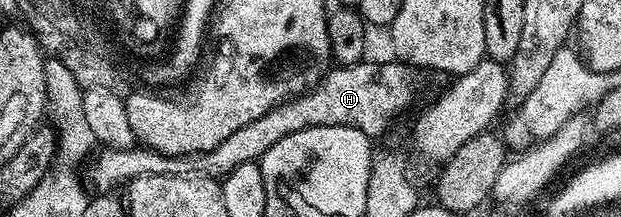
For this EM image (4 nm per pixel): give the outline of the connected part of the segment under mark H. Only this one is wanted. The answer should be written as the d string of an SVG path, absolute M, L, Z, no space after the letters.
M402 62L367 63L332 67L310 90L284 100L282 104L269 110L269 114L261 114L261 118L249 122L249 126L241 126L241 130L229 134L229 138L225 138L225 142L220 142L213 150L200 152L197 156L166 156L142 146L104 147L103 153L90 161L91 184L96 188L94 191L107 194L115 190L118 184L123 186L142 176L197 175L222 181L237 166L250 160L258 162L265 150L273 146L273 142L281 142L281 138L313 126L353 126L366 136L378 138L414 102L415 80L411 77L412 69Z

